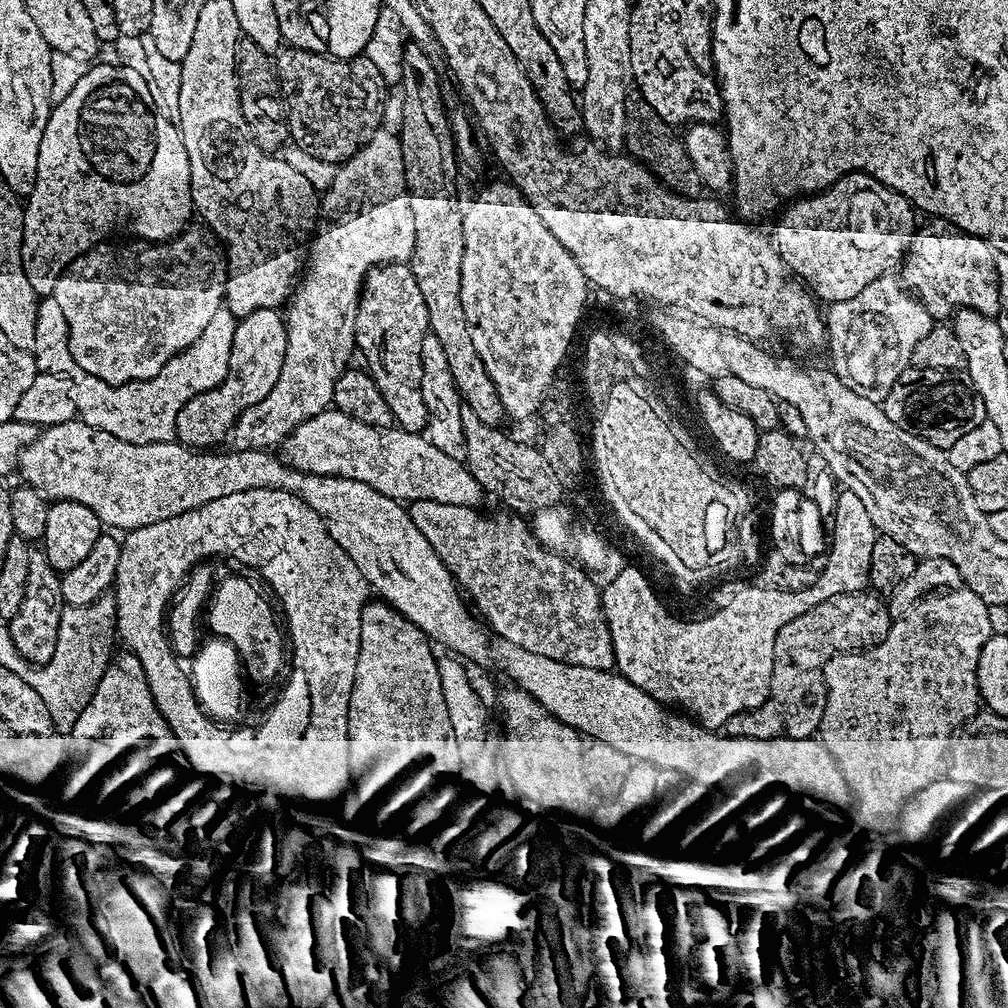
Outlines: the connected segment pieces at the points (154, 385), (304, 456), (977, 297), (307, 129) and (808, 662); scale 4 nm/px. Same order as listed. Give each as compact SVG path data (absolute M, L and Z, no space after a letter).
M56 295L43 297L38 303L38 322L35 326L35 340L31 354L36 366L42 372L58 372L72 379L76 387L76 411L79 419L85 420L114 438L131 444L167 444L176 440L175 424L178 410L186 406L190 398L206 390L216 388L226 378L230 366L230 350L234 342L237 317L226 306L198 334L198 338L186 350L182 350L158 374L149 380L136 380L133 384L108 384L94 374L82 370L74 362L68 345L68 327L62 309L58 307Z
M335 410L319 412L314 418L303 420L298 427L284 439L282 459L285 464L300 472L314 472L319 476L341 476L358 482L366 482L374 490L386 494L391 500L411 502L414 500L434 500L447 504L479 505L482 489L472 477L467 463L450 458L450 454L442 454L438 446L434 446L427 435L419 432L405 432L399 426L379 428L366 422L358 422L358 418L350 418L350 414Z
M932 218L929 224L921 223L917 227L914 238L910 242L908 252L898 269L899 279L905 288L918 301L919 307L924 308L933 318L951 317L962 308L969 308L983 316L993 318L1001 315L1000 283L998 282L998 266L996 265L997 251L982 238L963 232L948 220Z
M284 46L275 53L274 65L280 82L280 95L287 104L289 137L306 154L320 158L330 165L339 166L360 149L360 145L381 123L381 107L386 95L386 85L382 74L364 54L346 61L338 59L337 56L326 56L322 52Z
M871 591L838 594L818 602L806 614L798 614L782 630L774 642L774 670L770 674L770 698L778 702L785 718L783 735L791 740L815 737L820 730L827 706L824 667L837 653L868 649L882 642L894 621L893 613L879 595Z

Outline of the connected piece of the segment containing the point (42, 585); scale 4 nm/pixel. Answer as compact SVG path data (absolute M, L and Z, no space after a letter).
M33 551L30 566L26 570L26 598L22 598L22 606L18 606L18 614L7 621L10 637L14 640L21 655L32 664L46 664L54 656L58 643L59 619L65 608L62 594L61 573L44 557L43 551Z

